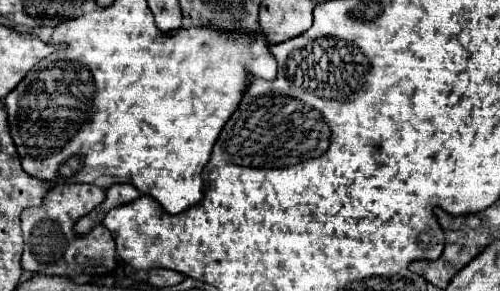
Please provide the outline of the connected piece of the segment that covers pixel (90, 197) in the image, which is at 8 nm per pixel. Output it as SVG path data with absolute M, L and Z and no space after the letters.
M90 183L56 185L52 187L42 207L28 207L22 211L22 233L24 233L24 255L22 267L32 273L44 275L108 275L116 267L116 243L112 233L104 225L96 225L90 233L78 235L74 223L102 203L104 189Z

